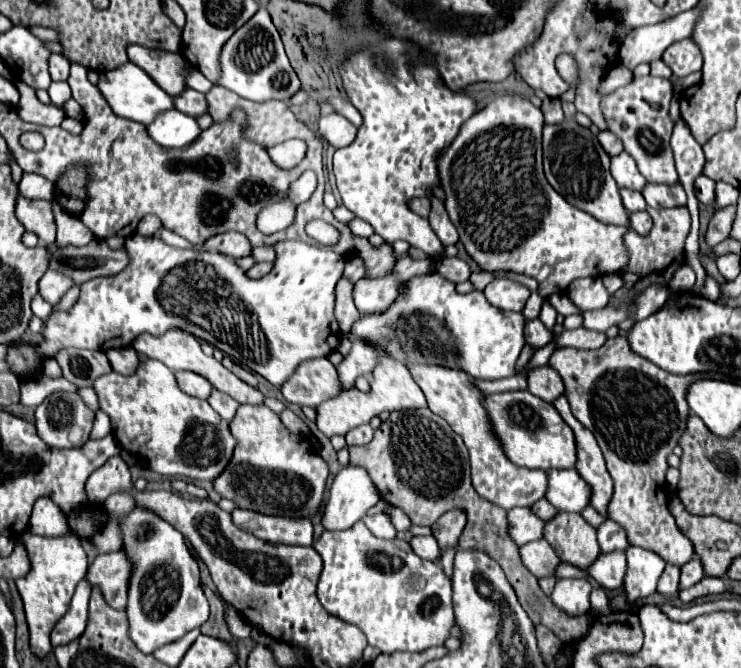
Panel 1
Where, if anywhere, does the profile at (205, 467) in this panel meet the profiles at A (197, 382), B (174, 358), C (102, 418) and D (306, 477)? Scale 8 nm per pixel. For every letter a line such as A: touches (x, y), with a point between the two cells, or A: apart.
A: touches (183, 392)
B: touches (161, 363)
C: touches (109, 418)
D: touches (233, 452)

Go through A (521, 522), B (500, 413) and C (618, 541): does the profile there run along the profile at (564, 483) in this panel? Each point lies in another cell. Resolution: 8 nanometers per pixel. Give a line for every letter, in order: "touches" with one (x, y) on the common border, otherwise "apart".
A: apart
B: touches (559, 468)
C: apart

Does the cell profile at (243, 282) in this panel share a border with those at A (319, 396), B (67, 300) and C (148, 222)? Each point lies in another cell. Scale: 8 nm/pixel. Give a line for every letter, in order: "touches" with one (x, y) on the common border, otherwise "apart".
A: touches (298, 367)
B: touches (72, 305)
C: touches (146, 235)

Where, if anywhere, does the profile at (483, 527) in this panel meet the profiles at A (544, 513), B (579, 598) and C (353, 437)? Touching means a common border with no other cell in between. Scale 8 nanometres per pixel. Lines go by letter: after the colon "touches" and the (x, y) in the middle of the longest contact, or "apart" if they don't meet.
A: apart
B: touches (563, 609)
C: touches (366, 443)

